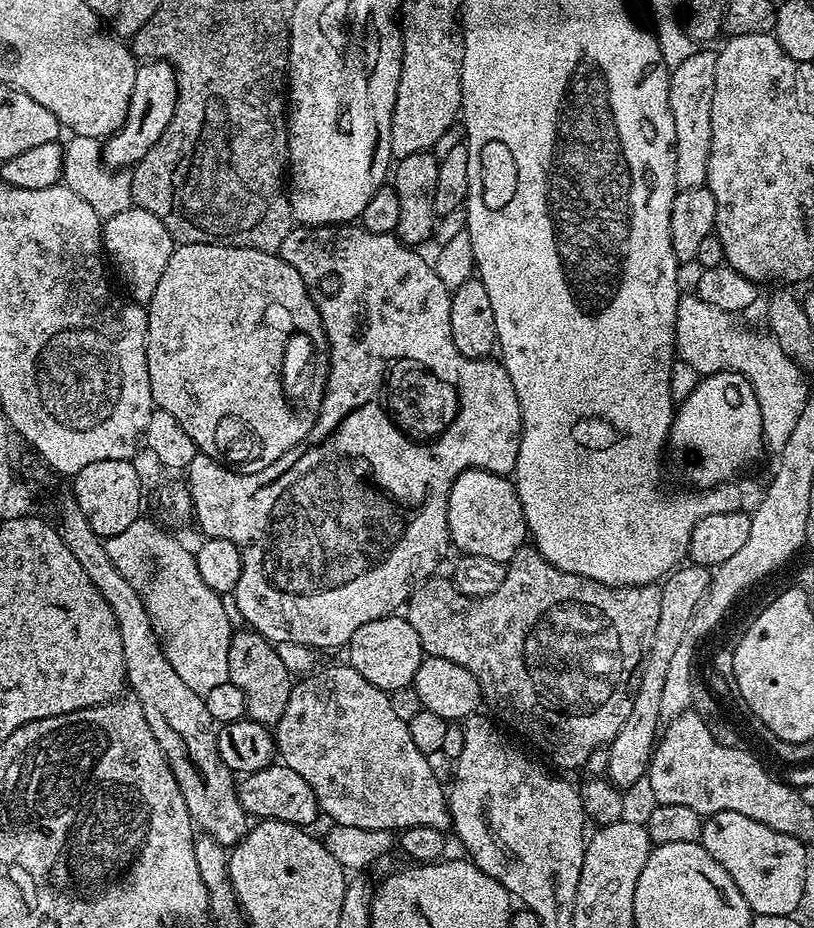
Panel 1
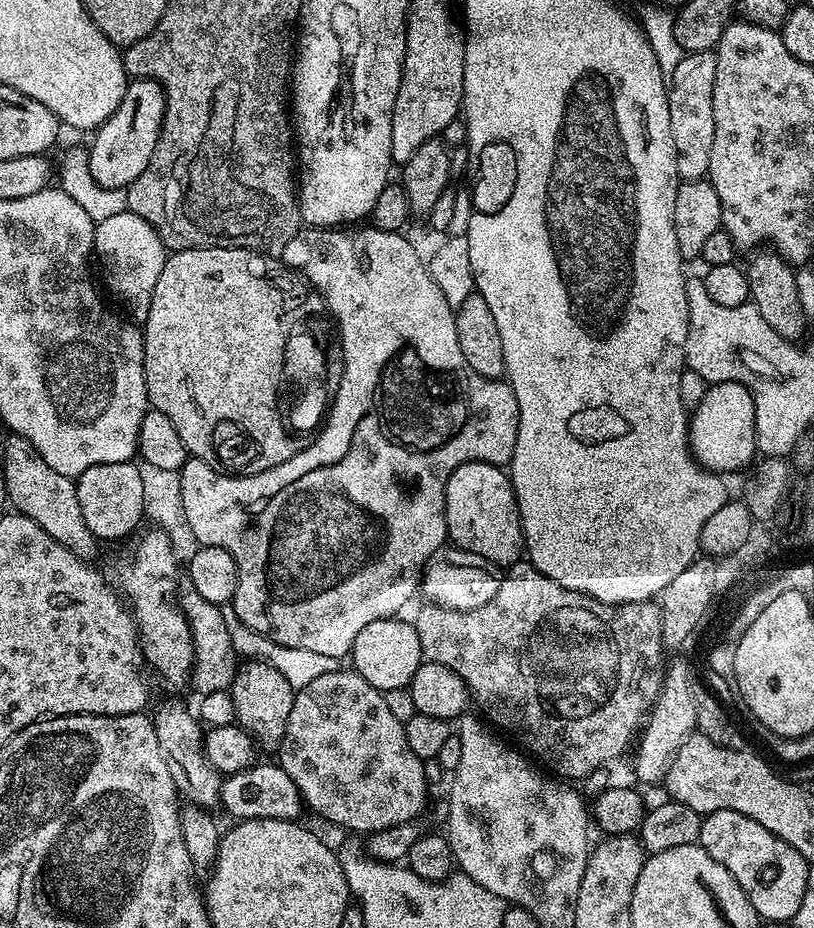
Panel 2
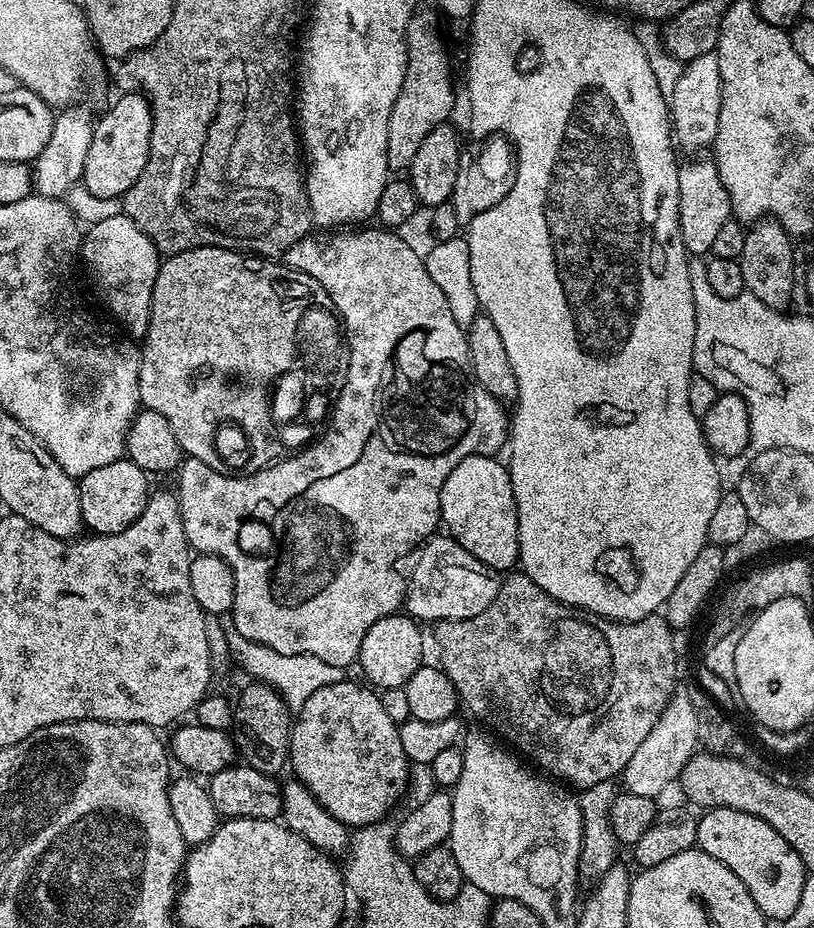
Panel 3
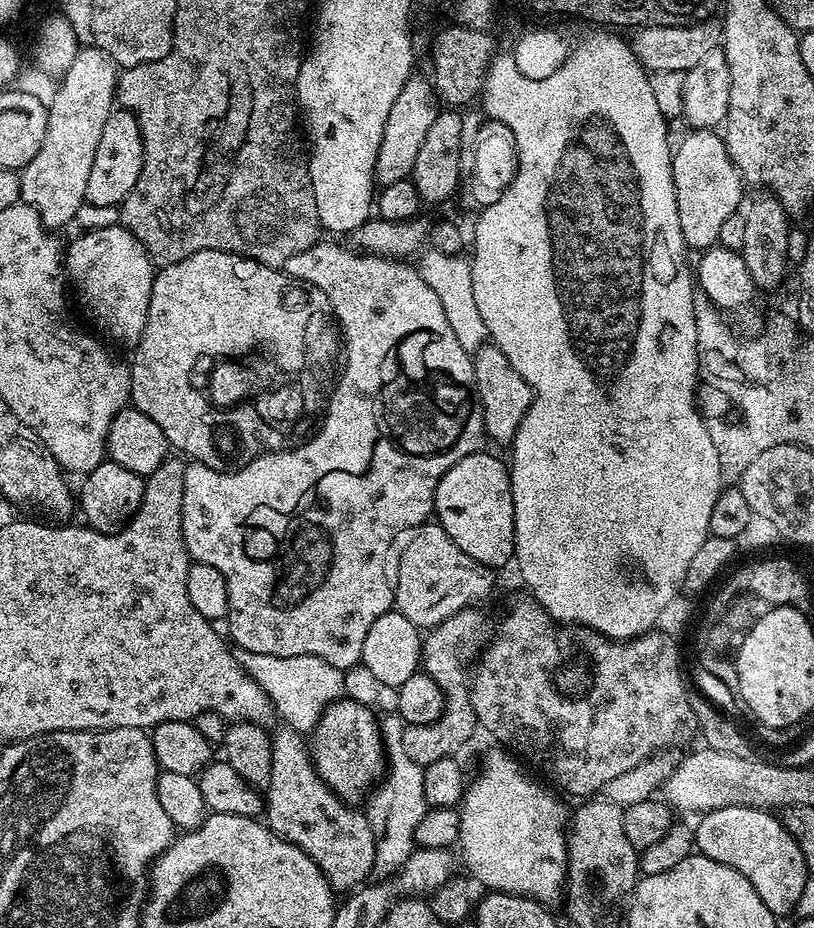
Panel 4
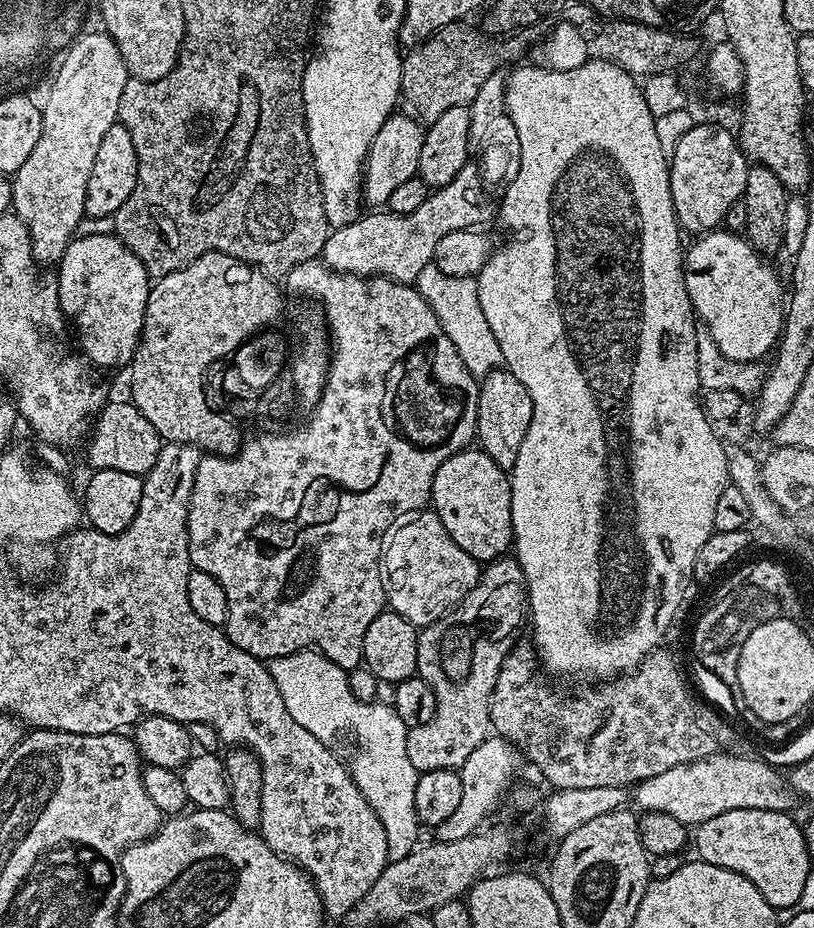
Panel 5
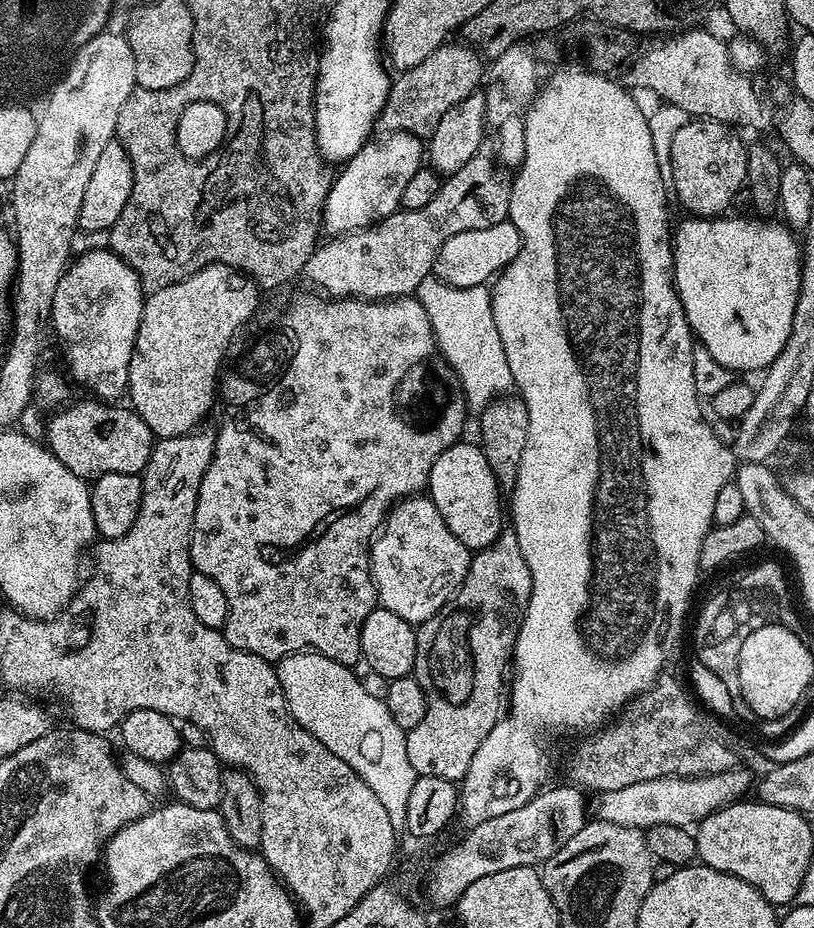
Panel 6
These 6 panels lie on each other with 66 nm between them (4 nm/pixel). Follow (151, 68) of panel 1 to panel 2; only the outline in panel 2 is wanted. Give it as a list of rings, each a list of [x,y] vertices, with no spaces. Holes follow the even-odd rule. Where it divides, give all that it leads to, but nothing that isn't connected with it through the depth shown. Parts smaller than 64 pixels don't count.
[[[151,78],[133,79],[118,104],[118,110],[106,118],[101,128],[95,129],[92,144],[87,145],[88,165],[90,174],[94,174],[94,182],[107,188],[128,189],[134,178],[150,166],[150,154],[154,154],[154,146],[158,146],[163,121],[164,87]]]

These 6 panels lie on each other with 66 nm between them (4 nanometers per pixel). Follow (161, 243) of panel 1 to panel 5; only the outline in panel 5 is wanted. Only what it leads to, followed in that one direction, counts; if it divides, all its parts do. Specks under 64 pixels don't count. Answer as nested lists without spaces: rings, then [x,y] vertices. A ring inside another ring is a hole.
[[[111,231],[108,232],[92,232],[89,236],[80,234],[73,238],[67,250],[64,251],[64,257],[60,259],[58,265],[60,273],[54,281],[60,308],[64,311],[65,317],[74,325],[75,331],[76,328],[80,331],[81,345],[79,344],[79,347],[89,365],[97,369],[116,368],[119,364],[127,365],[131,361],[144,325],[150,287],[150,277],[146,266],[142,266],[142,262],[120,241],[119,236]]]

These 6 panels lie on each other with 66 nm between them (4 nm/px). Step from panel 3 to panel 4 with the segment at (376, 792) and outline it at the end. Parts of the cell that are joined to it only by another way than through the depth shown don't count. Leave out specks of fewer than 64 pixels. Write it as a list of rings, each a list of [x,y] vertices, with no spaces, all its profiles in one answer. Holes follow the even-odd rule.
[[[341,698],[329,704],[311,728],[310,755],[317,774],[329,790],[345,802],[360,802],[356,800],[363,801],[369,789],[383,777],[386,753],[377,713],[371,707],[368,709],[366,705],[348,699]]]

